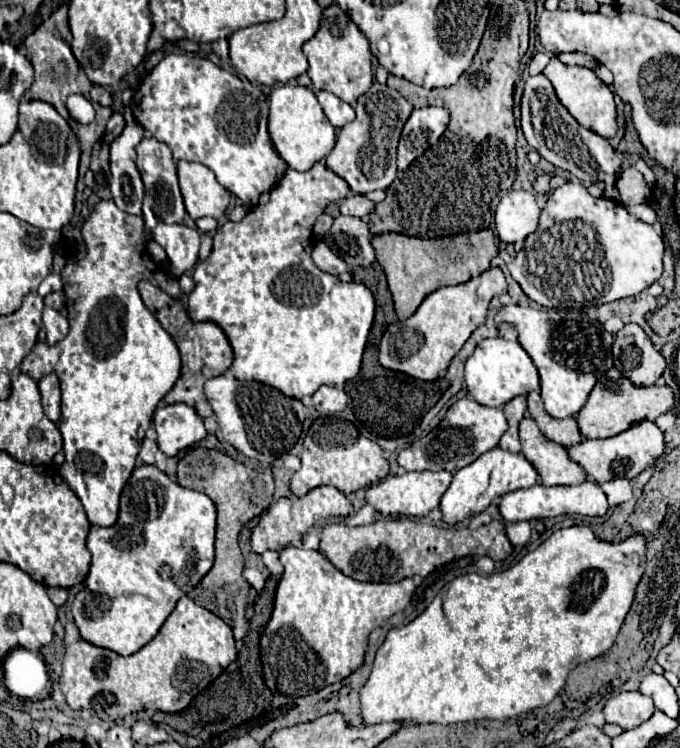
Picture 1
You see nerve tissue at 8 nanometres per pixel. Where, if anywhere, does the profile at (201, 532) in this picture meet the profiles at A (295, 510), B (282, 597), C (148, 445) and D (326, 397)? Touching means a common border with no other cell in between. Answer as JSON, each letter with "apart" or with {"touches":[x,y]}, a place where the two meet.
{"A":"apart","B":"apart","C":{"touches":[146,464]},"D":"apart"}

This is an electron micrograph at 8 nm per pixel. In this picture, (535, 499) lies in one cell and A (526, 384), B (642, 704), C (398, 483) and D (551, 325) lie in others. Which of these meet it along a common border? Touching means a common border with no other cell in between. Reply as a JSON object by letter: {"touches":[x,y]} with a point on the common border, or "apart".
{"A":"apart","B":"apart","C":"apart","D":"apart"}

